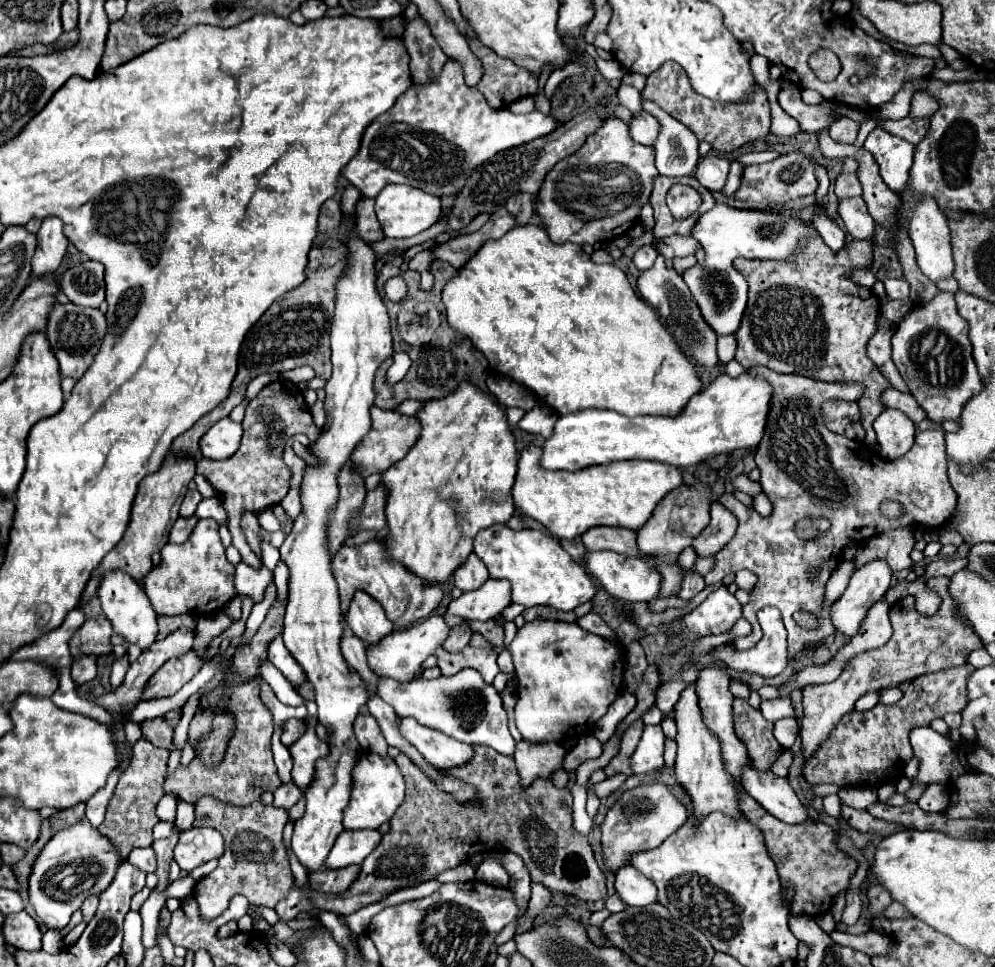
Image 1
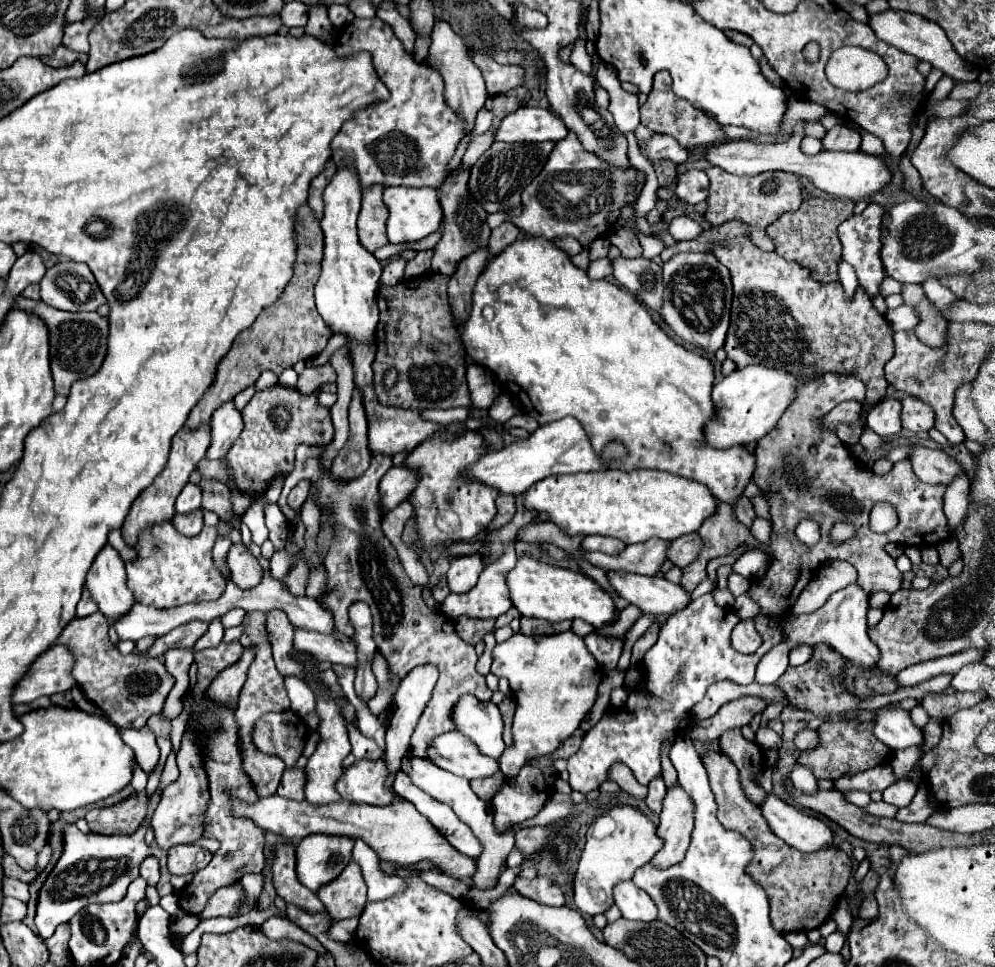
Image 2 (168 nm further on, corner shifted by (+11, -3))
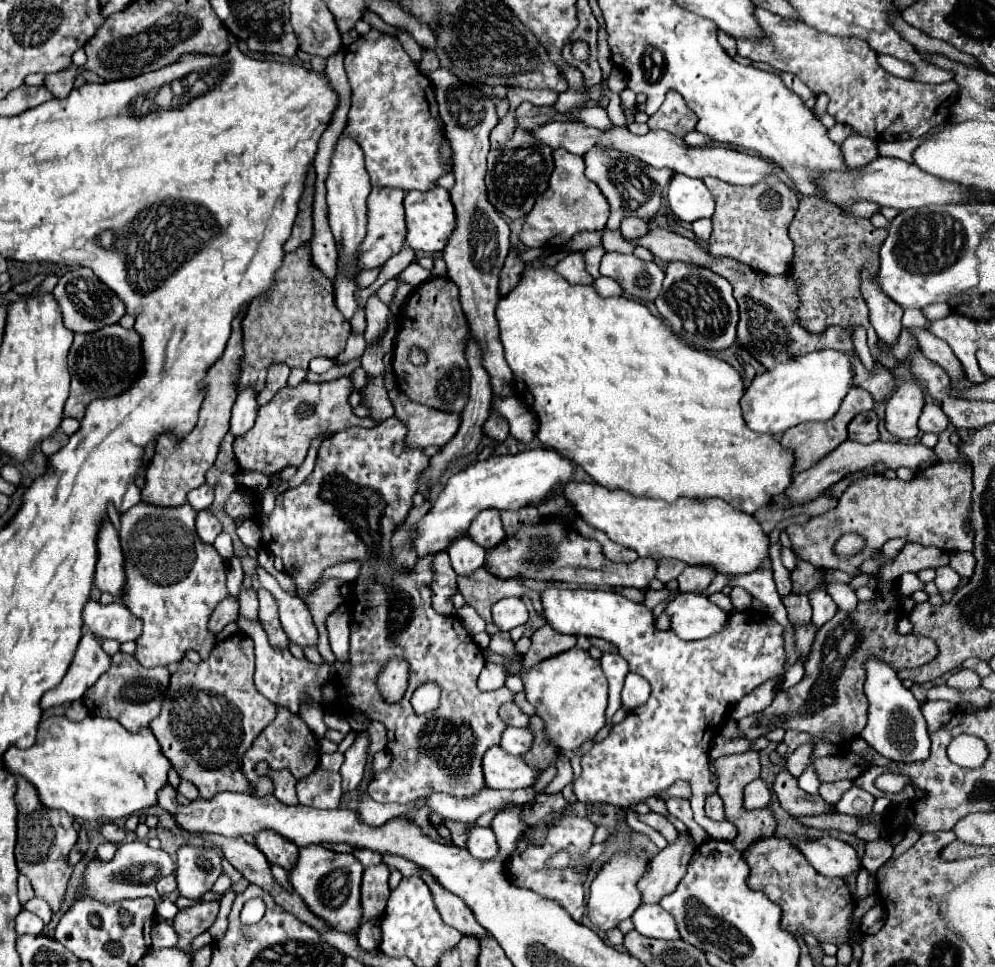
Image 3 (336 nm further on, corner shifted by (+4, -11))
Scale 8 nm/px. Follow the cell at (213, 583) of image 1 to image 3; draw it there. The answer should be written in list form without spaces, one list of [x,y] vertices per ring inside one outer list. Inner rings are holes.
[[[138,503],[132,509],[128,509],[122,515],[122,529],[120,529],[120,541],[124,551],[124,569],[126,569],[126,607],[144,621],[142,637],[136,641],[138,649],[134,657],[144,667],[156,667],[156,665],[168,665],[174,661],[180,661],[188,649],[194,649],[198,653],[212,651],[216,645],[212,633],[208,631],[206,623],[210,613],[216,609],[216,605],[228,597],[226,591],[226,563],[220,557],[220,553],[210,543],[202,543],[194,529],[194,517],[196,511],[186,503],[182,507],[154,507]]]

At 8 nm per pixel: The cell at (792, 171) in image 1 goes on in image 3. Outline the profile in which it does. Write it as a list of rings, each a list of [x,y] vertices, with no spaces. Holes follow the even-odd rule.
[[[708,177],[704,179],[706,187],[712,191],[716,199],[716,211],[712,215],[712,235],[710,235],[710,253],[716,257],[732,257],[740,259],[742,263],[748,263],[750,267],[756,267],[762,273],[784,273],[788,271],[792,257],[794,257],[794,243],[788,237],[788,225],[792,223],[796,209],[798,209],[798,195],[794,189],[790,189],[784,181],[780,179],[764,179],[752,187],[742,187],[742,185],[730,185],[720,179]]]

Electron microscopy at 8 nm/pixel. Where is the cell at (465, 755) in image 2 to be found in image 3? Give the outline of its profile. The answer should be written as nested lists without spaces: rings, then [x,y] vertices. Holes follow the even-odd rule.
[[[490,747],[482,759],[482,771],[490,789],[520,789],[530,787],[540,775],[520,757],[510,757],[500,747]]]

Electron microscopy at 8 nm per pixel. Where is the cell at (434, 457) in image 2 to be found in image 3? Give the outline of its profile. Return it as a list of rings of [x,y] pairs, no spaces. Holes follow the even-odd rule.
[[[482,509],[472,525],[468,527],[466,535],[478,543],[484,549],[496,547],[504,539],[504,529],[500,521],[500,511],[498,509]]]

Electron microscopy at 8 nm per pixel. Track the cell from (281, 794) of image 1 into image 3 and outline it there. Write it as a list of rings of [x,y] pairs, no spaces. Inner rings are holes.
[[[320,767],[310,775],[298,779],[296,783],[298,801],[306,807],[316,809],[336,809],[342,789],[340,789],[340,773],[322,771]]]

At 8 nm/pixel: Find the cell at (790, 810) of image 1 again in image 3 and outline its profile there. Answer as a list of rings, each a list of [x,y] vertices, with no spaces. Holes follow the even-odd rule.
[[[796,837],[794,841],[796,841],[796,849],[808,859],[808,863],[826,877],[844,879],[862,867],[856,851],[840,839],[822,837],[810,841],[810,839]]]

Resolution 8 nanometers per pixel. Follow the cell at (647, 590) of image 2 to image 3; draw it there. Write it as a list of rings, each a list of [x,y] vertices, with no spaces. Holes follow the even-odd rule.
[[[680,593],[664,607],[670,617],[670,629],[680,639],[704,639],[724,627],[728,615],[704,595]]]

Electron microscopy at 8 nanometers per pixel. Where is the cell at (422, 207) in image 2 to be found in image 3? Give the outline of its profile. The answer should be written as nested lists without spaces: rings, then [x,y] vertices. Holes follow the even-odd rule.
[[[436,187],[432,191],[406,191],[404,209],[406,209],[406,245],[412,251],[424,251],[426,255],[442,251],[444,243],[448,241],[448,235],[456,225],[456,217],[452,215],[454,207],[450,201],[450,193],[442,187]]]

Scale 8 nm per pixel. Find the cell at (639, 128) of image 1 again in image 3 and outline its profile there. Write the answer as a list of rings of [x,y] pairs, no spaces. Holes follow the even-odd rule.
[[[624,89],[620,93],[620,105],[624,109],[624,115],[628,113],[636,113],[636,95],[630,89]]]

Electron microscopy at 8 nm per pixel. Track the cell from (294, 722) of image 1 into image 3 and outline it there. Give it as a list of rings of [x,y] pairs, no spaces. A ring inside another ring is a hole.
[[[278,707],[278,715],[276,719],[254,739],[252,747],[244,753],[242,759],[242,769],[246,771],[250,783],[256,787],[256,795],[268,795],[272,793],[272,779],[268,775],[258,775],[256,773],[256,763],[266,761],[270,765],[270,771],[274,769],[290,769],[290,773],[300,779],[304,775],[310,775],[310,771],[314,771],[318,767],[318,759],[320,759],[320,751],[318,751],[318,739],[314,737],[314,755],[310,753],[310,743],[312,743],[312,731],[308,729],[308,725],[294,713],[290,713],[286,707]]]

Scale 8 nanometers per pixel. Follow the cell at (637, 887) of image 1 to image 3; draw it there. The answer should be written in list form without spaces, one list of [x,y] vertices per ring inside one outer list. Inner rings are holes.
[[[642,903],[632,913],[630,919],[634,923],[634,929],[646,937],[654,937],[654,939],[678,939],[680,937],[676,931],[674,917],[668,911],[664,911],[660,905]]]

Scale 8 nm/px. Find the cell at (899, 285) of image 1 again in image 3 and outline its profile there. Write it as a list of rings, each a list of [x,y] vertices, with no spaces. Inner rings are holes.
[[[906,309],[904,311],[904,317],[902,317],[902,325],[904,327],[926,327],[928,319],[922,315],[920,309]]]

